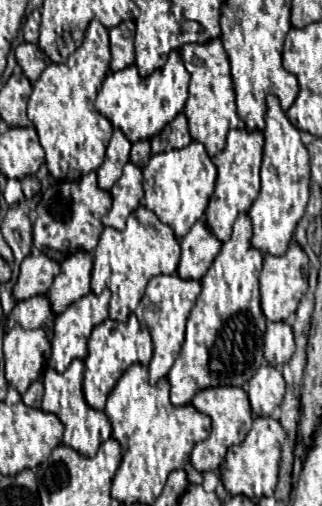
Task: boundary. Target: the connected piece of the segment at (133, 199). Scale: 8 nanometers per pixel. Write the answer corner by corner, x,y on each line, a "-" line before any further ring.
124,165
122,177
116,181
116,185
110,189
114,205
110,213
102,219
104,225
114,227
118,231
124,231
126,219
132,211
136,211
142,205
144,199
144,189
142,189
142,169
138,165

